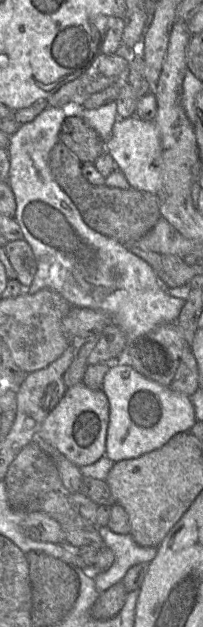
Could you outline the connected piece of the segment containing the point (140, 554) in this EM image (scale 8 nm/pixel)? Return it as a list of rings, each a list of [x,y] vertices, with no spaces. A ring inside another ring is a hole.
[[[98,527],[98,531],[104,544],[115,556],[114,563],[108,570],[94,576],[96,589],[100,593],[121,582],[133,565],[150,563],[156,555],[157,547],[140,546],[130,534],[117,534],[107,527]]]

